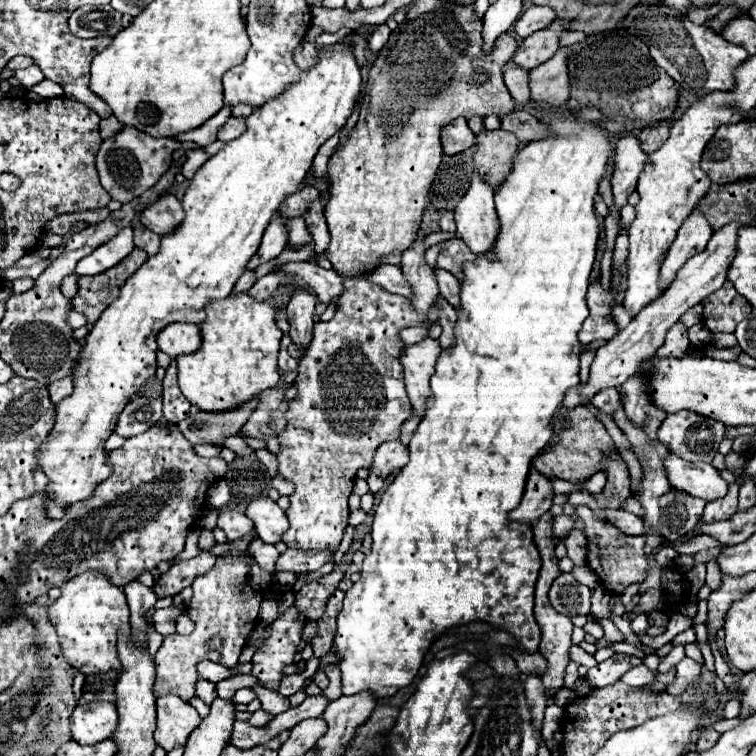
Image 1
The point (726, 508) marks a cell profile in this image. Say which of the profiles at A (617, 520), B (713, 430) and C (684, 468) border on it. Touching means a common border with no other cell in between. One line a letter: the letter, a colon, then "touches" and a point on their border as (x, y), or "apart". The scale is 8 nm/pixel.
A: apart
B: apart
C: touches (720, 497)

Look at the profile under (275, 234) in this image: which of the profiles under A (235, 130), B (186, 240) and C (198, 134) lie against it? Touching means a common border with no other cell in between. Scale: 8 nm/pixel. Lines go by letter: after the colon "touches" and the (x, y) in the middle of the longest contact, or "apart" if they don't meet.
A: apart
B: touches (260, 241)
C: apart

